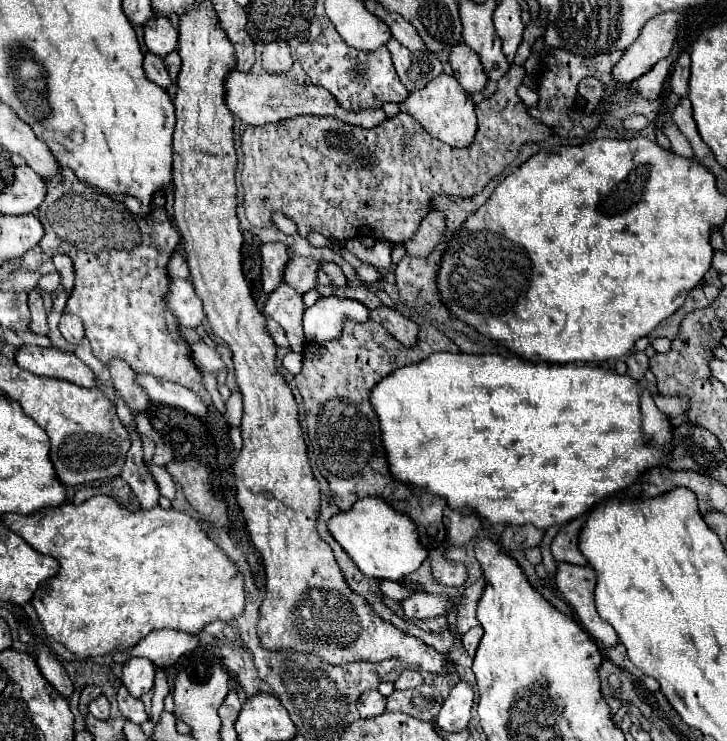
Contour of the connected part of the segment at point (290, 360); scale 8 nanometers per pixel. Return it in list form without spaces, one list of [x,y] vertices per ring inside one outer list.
[[[289,350],[285,356],[283,356],[283,362],[281,362],[281,366],[283,366],[283,370],[285,372],[289,372],[289,374],[297,374],[299,370],[301,370],[301,354],[297,354],[297,352],[293,352],[293,350]]]

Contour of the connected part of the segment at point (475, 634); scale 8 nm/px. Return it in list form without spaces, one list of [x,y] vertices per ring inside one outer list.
[[[475,626],[475,628],[471,628],[467,634],[463,634],[463,638],[461,638],[461,644],[463,644],[465,652],[467,652],[471,658],[475,656],[475,650],[477,650],[477,644],[479,644],[481,636],[483,636],[483,628],[481,628],[481,626]]]

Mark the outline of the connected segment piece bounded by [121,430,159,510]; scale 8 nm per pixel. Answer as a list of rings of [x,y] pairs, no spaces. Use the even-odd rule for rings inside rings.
[[[129,430],[131,448],[125,458],[125,466],[121,470],[121,478],[131,486],[133,494],[137,496],[143,510],[155,508],[159,500],[159,488],[153,480],[153,476],[145,470],[143,464],[143,448],[141,448],[141,436],[135,430]]]

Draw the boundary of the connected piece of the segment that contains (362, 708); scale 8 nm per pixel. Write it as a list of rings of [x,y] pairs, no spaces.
[[[369,690],[369,692],[363,692],[357,700],[357,710],[363,718],[369,718],[369,716],[377,716],[377,714],[383,714],[385,712],[385,696],[379,694],[377,690]]]

